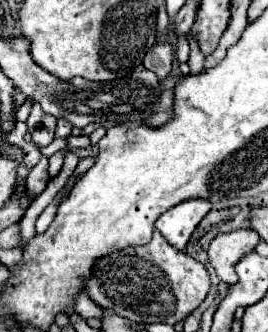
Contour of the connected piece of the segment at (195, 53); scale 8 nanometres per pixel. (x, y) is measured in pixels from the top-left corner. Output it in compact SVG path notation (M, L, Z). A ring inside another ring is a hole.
M189 40L189 46L191 46L191 56L189 56L189 62L187 64L191 68L191 74L205 72L205 56L197 48L197 44L193 44L193 40Z

